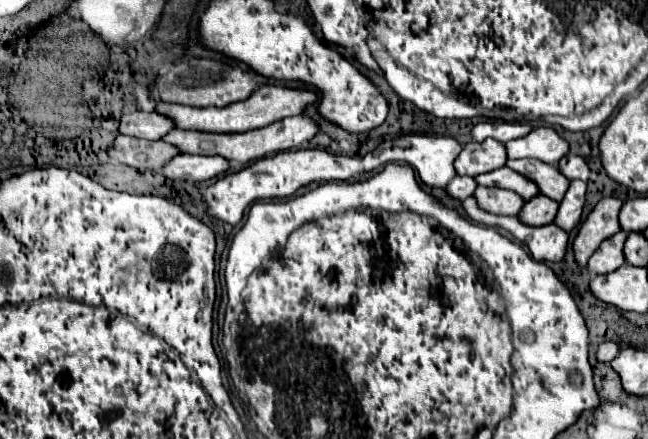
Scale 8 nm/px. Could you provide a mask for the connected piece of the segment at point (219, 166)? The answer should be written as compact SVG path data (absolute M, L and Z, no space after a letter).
M177 154L173 160L165 164L161 174L173 182L189 180L189 182L205 182L219 178L227 172L229 162L221 160L221 156L195 156L195 154Z

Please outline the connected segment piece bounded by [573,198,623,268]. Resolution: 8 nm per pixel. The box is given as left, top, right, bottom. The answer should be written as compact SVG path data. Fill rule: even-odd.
M603 198L597 202L593 212L583 220L573 240L573 254L575 254L575 262L579 264L579 268L585 268L591 252L595 252L605 238L621 230L617 224L621 204L623 202L619 198Z

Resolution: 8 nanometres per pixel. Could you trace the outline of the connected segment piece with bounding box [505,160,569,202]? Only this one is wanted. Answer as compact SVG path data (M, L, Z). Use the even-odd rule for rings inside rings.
M507 160L505 166L513 168L517 174L535 182L539 194L555 202L559 202L561 196L565 196L565 188L569 186L569 182L565 180L565 176L555 172L555 166L541 164L541 160Z

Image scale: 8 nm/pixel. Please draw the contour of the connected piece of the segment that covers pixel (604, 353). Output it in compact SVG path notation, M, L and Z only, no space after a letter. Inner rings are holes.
M603 342L597 348L597 360L603 362L603 364L609 364L617 354L619 354L619 344L617 342Z

